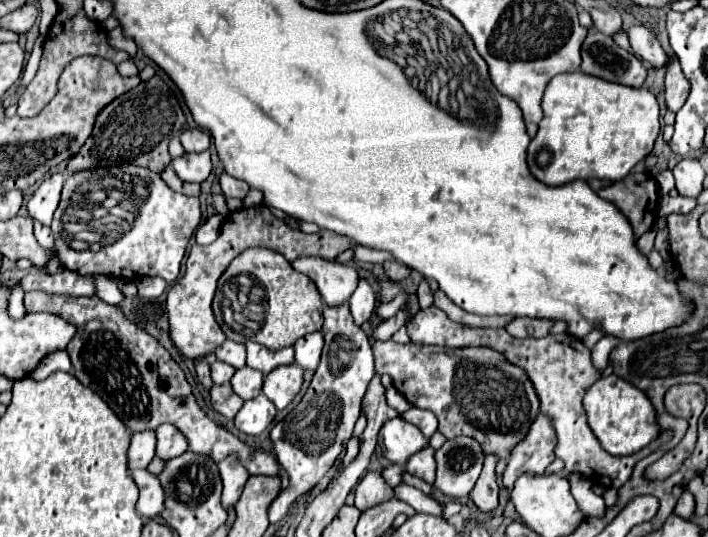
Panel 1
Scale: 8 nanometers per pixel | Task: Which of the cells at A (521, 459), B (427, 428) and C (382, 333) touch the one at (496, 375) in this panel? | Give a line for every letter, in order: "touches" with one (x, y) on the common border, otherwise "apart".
A: touches (525, 437)
B: touches (430, 411)
C: touches (383, 340)

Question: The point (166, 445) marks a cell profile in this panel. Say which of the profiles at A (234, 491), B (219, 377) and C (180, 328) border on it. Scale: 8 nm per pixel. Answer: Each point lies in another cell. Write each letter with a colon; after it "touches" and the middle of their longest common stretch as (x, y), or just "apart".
A: apart
B: apart
C: apart

